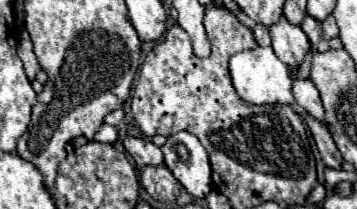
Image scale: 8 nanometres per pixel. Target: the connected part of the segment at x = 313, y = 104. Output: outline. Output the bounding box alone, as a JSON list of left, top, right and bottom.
[291,69,327,127]

